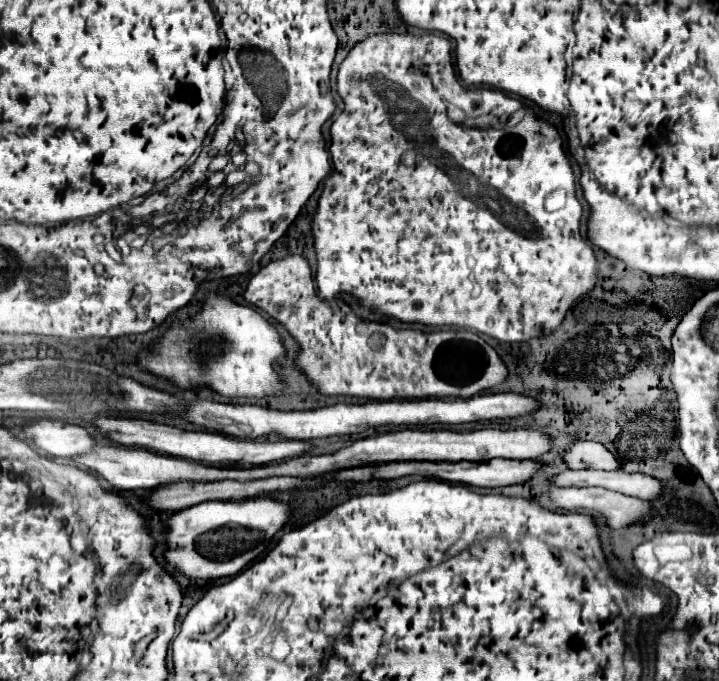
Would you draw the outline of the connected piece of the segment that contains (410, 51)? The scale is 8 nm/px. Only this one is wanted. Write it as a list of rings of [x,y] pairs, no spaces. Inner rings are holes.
[[[384,32],[384,34],[370,34],[366,40],[354,44],[346,60],[340,64],[336,90],[344,102],[344,110],[330,124],[330,140],[332,140],[330,154],[332,154],[334,170],[324,182],[316,212],[310,222],[314,250],[316,250],[318,294],[326,300],[332,300],[338,294],[348,292],[356,296],[362,308],[376,314],[386,314],[404,324],[472,328],[480,334],[486,334],[500,342],[510,342],[510,344],[526,342],[530,338],[550,336],[564,322],[564,316],[572,308],[572,304],[578,298],[592,292],[598,282],[598,262],[596,262],[594,248],[586,244],[586,240],[580,234],[582,204],[576,198],[576,178],[572,174],[570,158],[564,150],[558,128],[546,118],[538,118],[538,114],[530,106],[526,106],[526,116],[522,122],[508,126],[508,120],[512,118],[512,114],[524,108],[520,100],[494,88],[462,86],[456,78],[450,52],[452,52],[450,40],[438,32],[424,32],[424,34]],[[374,76],[382,76],[390,82],[374,82]],[[406,150],[416,152],[414,168],[402,166],[400,162]]]

